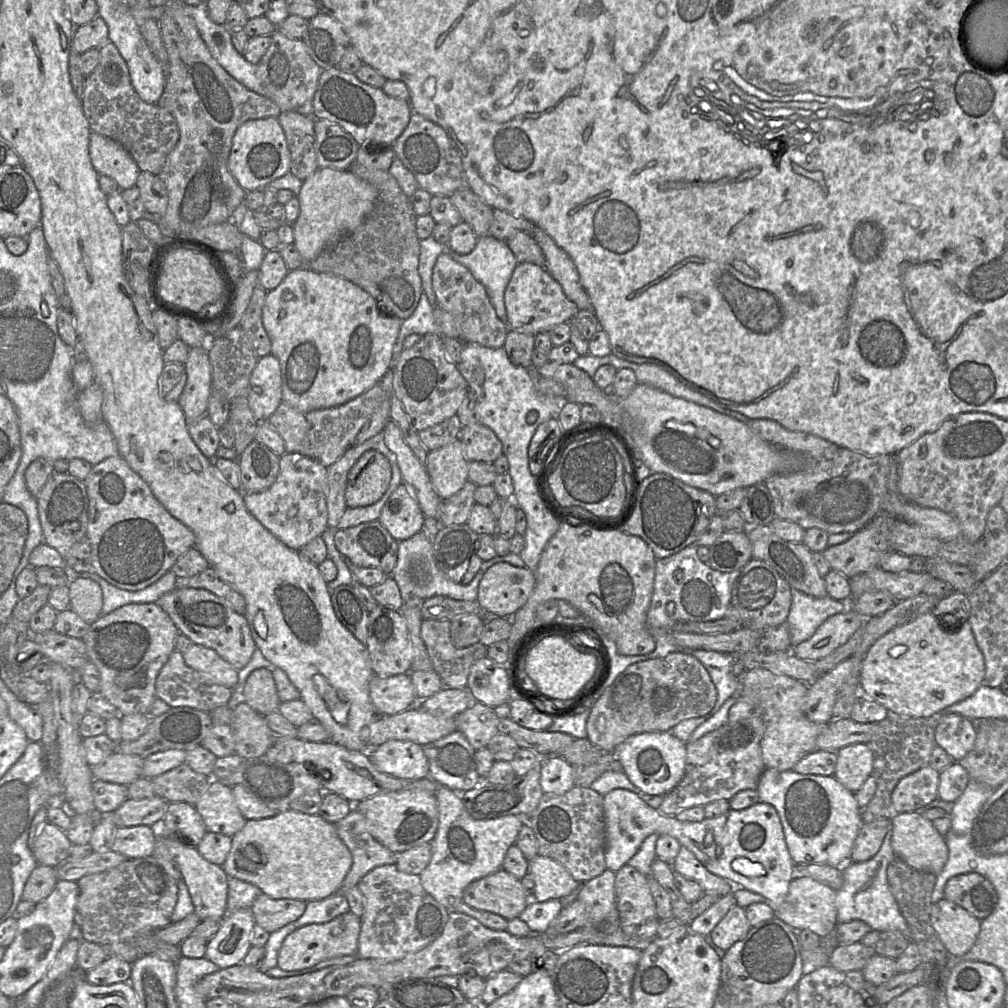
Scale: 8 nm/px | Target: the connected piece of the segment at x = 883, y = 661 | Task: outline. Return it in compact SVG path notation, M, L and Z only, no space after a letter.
M932 611L927 612L880 637L862 658L860 693L884 706L890 715L910 718L929 718L972 696L984 683L986 668L983 653L968 620L951 623L943 615L946 614L941 614L939 620Z

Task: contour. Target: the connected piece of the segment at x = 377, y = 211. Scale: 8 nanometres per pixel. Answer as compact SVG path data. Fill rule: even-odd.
M356 161L349 170L359 178L370 183L377 191L377 198L371 212L354 231L325 248L306 266L313 271L343 277L360 286L377 302L378 309L385 315L393 315L401 320L411 316L422 294L422 282L418 272L420 239L417 236L416 219L411 198L408 197L397 180L388 170L373 169Z

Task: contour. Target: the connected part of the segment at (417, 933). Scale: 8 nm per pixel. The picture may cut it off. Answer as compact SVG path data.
M393 865L375 867L357 885L364 896L358 958L397 961L417 952L442 933L450 911L437 902L422 886L420 875L398 870Z

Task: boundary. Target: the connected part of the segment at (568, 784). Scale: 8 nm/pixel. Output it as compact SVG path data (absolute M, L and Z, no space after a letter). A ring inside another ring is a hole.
M560 756L542 758L540 785L545 794L565 794L575 786L572 764Z

